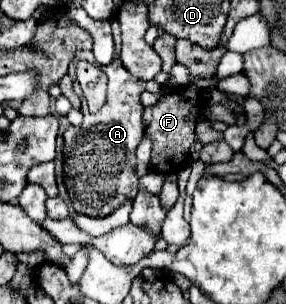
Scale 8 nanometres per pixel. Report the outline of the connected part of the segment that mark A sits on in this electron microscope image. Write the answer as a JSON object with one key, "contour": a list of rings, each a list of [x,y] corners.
{"contour":[[[111,20],[113,26],[113,38],[115,38],[115,56],[113,62],[103,66],[105,74],[109,76],[109,92],[105,106],[93,114],[88,109],[86,99],[82,94],[80,85],[76,78],[76,64],[79,60],[95,63],[95,57],[90,50],[77,52],[75,62],[69,64],[67,75],[72,79],[74,92],[82,99],[81,112],[83,122],[81,130],[87,134],[63,134],[63,178],[67,186],[69,200],[73,202],[75,212],[99,218],[109,216],[119,206],[123,206],[127,200],[133,200],[137,196],[137,158],[135,148],[139,146],[143,134],[145,134],[145,120],[143,120],[143,106],[139,102],[141,92],[145,90],[145,82],[133,78],[121,64],[119,64],[119,48],[121,48],[121,30],[119,22]]]}

